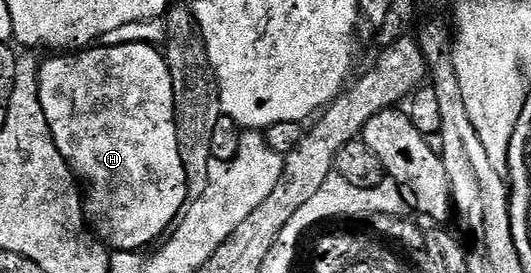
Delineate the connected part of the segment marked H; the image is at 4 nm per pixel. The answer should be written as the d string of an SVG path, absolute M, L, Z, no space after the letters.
M141 43L88 47L79 52L71 51L66 55L53 56L57 57L51 57L47 62L44 60L39 66L39 98L45 111L45 119L49 123L49 131L57 143L57 151L61 151L76 178L85 186L85 192L82 194L83 216L87 218L88 226L104 245L115 251L143 251L146 250L146 245L154 246L176 224L177 218L184 212L189 201L185 164L181 161L181 152L178 151L175 130L173 79L169 75L166 56L156 46Z

